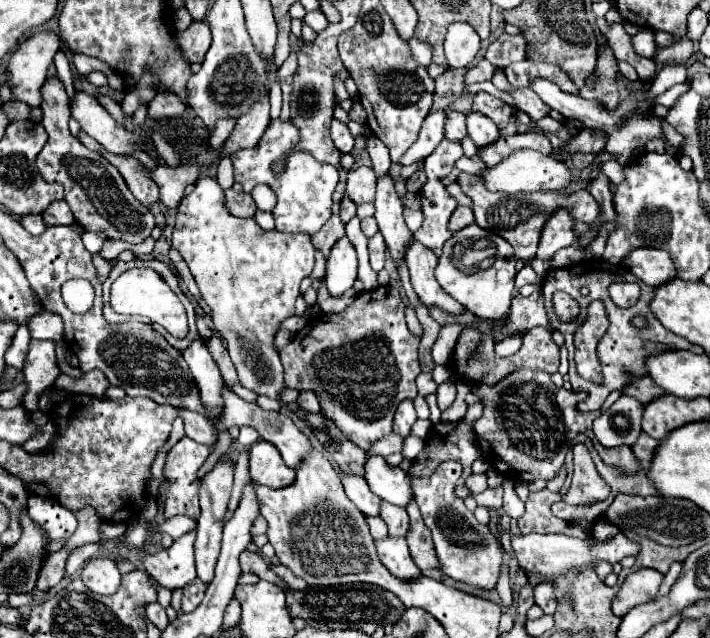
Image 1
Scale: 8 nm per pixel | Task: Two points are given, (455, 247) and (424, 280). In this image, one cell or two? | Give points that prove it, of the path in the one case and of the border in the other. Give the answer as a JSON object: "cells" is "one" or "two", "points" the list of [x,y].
{"cells":"two","points":[[438,257],[435,269],[436,280],[465,309]]}

